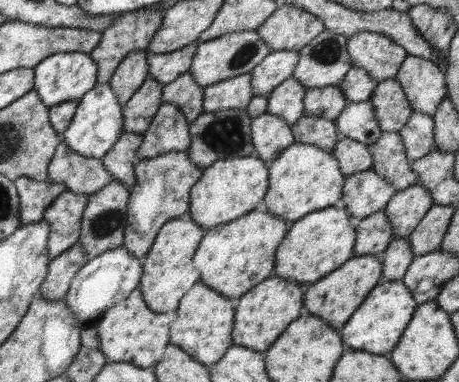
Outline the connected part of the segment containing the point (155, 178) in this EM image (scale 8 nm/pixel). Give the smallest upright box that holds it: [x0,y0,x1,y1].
[123,151,203,259]

